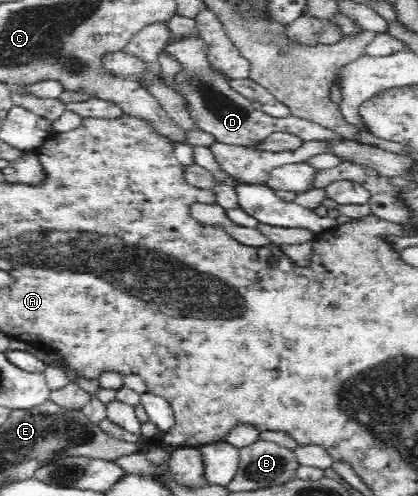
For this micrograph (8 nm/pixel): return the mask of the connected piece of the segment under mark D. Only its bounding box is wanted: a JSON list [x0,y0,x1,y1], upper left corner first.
[165,37,343,147]

